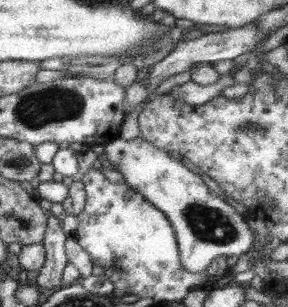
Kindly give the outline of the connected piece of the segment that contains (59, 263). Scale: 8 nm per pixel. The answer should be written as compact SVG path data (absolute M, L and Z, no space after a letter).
M42 196L37 197L38 204L47 214L47 229L42 242L46 257L42 269L39 270L38 278L36 278L36 285L44 290L54 290L56 286L60 285L63 271L69 264L65 251L67 236L62 231L62 225L56 215L50 211L53 202Z

